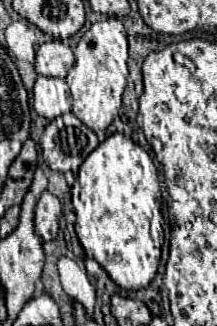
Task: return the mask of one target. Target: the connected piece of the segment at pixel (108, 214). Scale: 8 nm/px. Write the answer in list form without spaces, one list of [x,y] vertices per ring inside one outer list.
[[[122,133],[110,135],[82,163],[76,183],[72,187],[72,203],[76,213],[74,229],[86,255],[96,259],[120,289],[128,289],[128,291],[146,289],[158,271],[161,246],[164,241],[160,183],[158,183],[158,173],[152,163],[152,157],[138,143],[124,137]]]

